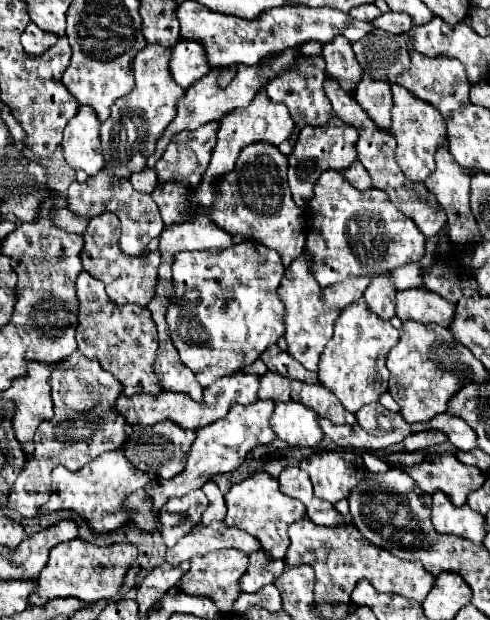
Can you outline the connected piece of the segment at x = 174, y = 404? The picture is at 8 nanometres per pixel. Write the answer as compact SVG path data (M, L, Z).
M232 374L226 376L222 380L218 380L216 384L210 386L210 390L204 390L204 402L194 402L190 400L186 394L176 394L176 392L166 392L162 390L160 394L152 396L152 394L136 394L126 398L124 394L120 394L120 398L116 400L116 410L118 414L122 414L126 418L126 422L130 426L142 422L142 424L156 424L162 420L174 420L178 422L182 428L192 428L196 430L198 426L206 426L210 422L216 422L218 418L224 418L224 414L228 412L232 402L240 402L240 404L250 404L254 400L258 400L258 378L256 374Z

